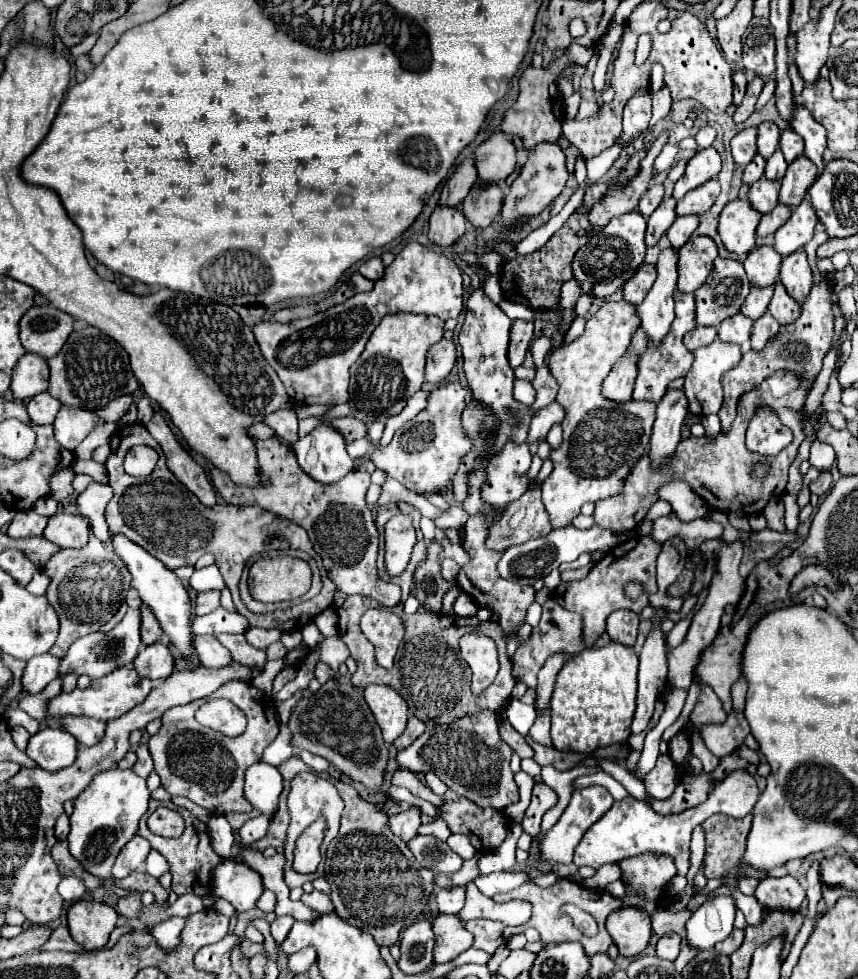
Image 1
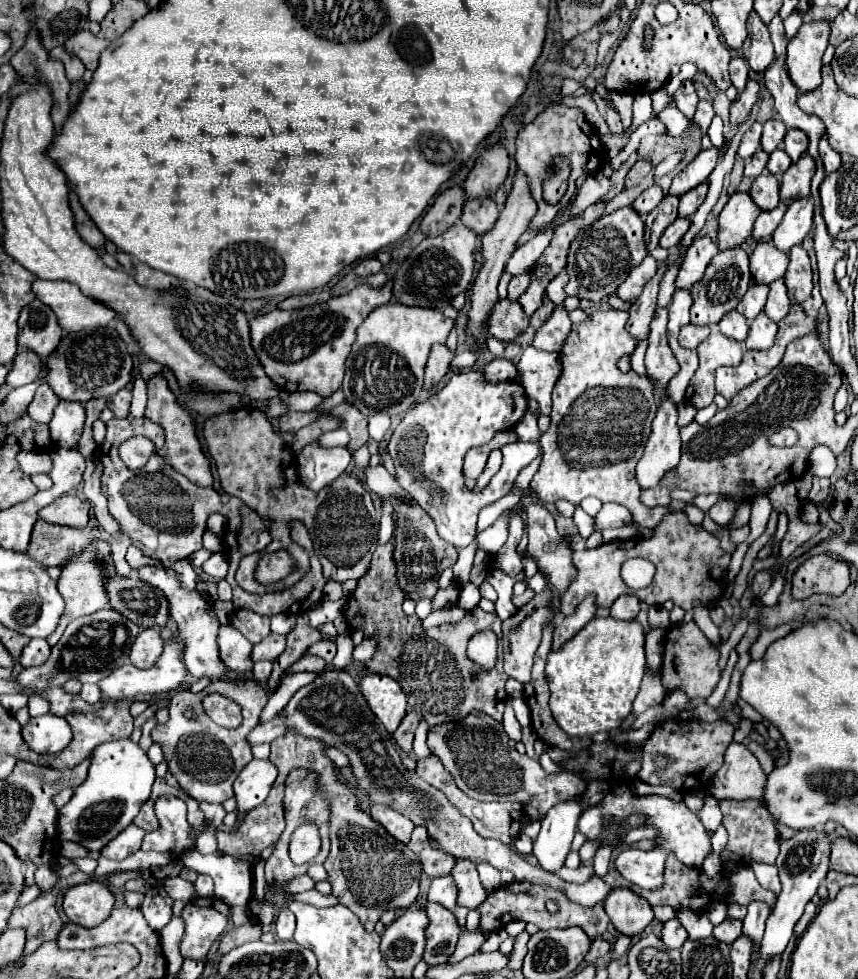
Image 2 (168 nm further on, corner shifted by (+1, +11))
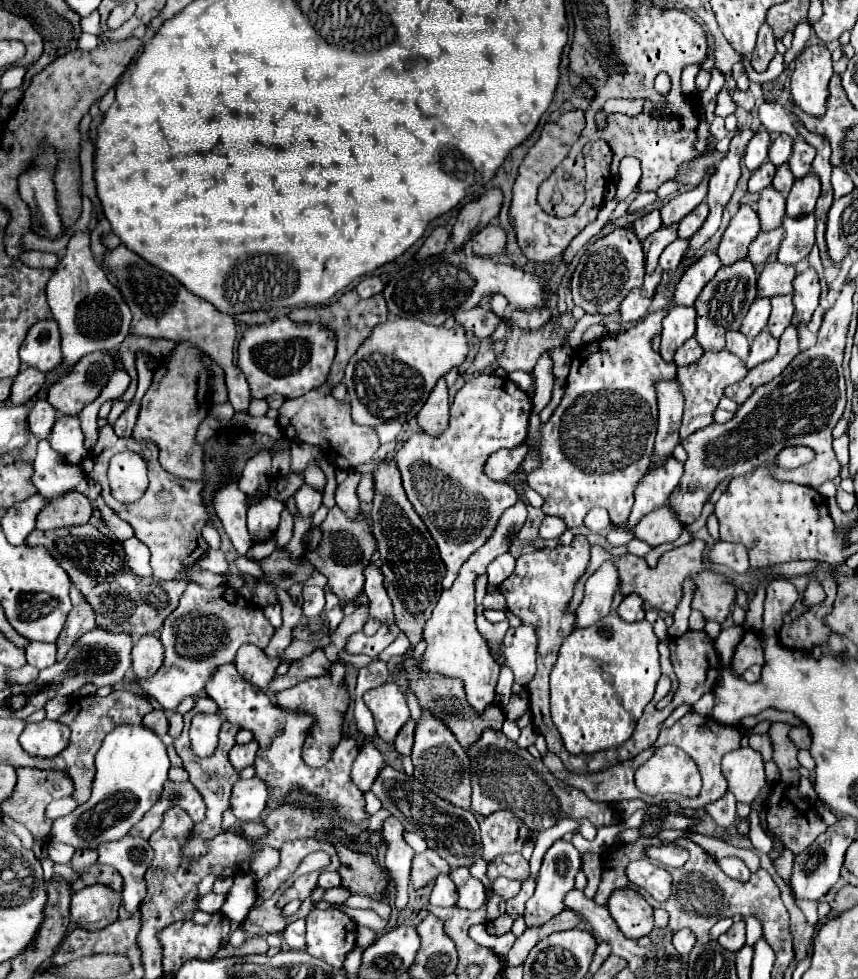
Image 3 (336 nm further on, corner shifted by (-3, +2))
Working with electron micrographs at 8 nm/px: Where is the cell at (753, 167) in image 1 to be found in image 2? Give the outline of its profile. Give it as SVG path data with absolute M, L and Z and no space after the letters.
M756 151L756 155L752 155L748 161L746 161L746 169L744 169L744 175L750 177L750 179L756 179L764 169L766 169L766 161L768 161L768 153L766 151Z

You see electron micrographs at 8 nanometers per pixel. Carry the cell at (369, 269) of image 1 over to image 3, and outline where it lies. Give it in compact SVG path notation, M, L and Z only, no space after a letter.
M366 276L358 282L356 286L356 292L362 296L362 298L370 298L374 294L380 294L384 290L384 282L380 280L380 276Z

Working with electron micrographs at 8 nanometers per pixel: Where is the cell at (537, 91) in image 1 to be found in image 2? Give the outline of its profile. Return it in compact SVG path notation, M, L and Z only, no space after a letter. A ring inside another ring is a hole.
M552 103L544 113L540 113L532 121L532 125L526 125L518 133L518 139L516 139L516 165L518 165L518 171L522 171L526 175L530 191L532 191L532 197L538 203L538 213L532 217L532 221L528 225L528 231L544 231L544 229L548 229L548 227L554 225L556 217L576 197L576 179L580 175L592 175L592 173L596 173L600 169L600 165L604 165L604 161L606 161L606 157L602 157L602 155L604 155L604 147L600 143L600 137L590 127L590 123L586 121L584 113L580 109L568 109L568 107L562 107L558 103ZM556 153L570 157L572 173L570 173L570 179L568 179L568 191L566 191L566 195L562 197L562 201L556 207L552 207L552 205L544 203L544 199L542 199L542 181L550 175L548 173L548 163L552 161L552 157Z

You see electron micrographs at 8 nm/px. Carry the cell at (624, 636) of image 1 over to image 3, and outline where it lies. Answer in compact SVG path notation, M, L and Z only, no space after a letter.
M626 596L618 606L618 616L626 622L638 622L644 618L644 608L640 596Z

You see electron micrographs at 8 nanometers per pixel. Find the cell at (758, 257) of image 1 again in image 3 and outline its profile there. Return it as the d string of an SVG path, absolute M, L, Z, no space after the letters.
M770 262L758 276L758 296L772 298L776 294L792 294L792 280L796 276L794 266Z

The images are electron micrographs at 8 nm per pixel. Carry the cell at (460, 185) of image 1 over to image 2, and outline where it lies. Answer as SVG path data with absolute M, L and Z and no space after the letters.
M452 187L448 191L442 191L422 219L420 227L422 227L424 235L434 237L434 235L440 235L442 231L446 231L448 227L452 227L462 215L464 201L466 201L464 191L460 187Z

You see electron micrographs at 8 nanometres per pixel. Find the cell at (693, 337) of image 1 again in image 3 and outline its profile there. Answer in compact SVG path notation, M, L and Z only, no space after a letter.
M690 338L690 340L686 340L686 342L676 350L674 362L676 362L678 366L688 366L688 364L694 364L702 354L704 354L704 350L700 348L700 344L698 344L694 338Z

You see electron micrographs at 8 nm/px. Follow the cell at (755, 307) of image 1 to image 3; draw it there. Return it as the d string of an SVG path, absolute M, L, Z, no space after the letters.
M756 298L752 308L748 310L748 314L744 316L740 332L744 336L748 336L748 340L752 340L754 336L758 336L766 328L768 316L770 316L770 300L768 298Z

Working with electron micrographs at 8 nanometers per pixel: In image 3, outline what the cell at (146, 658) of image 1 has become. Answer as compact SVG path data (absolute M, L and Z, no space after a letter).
M142 636L132 650L132 670L138 678L150 678L164 660L164 646L156 636Z

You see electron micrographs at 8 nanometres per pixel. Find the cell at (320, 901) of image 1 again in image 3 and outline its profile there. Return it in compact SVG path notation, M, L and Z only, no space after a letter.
M274 894L270 900L262 900L258 906L254 906L254 908L250 910L248 918L246 918L244 924L242 924L242 928L246 930L248 936L278 934L278 932L282 932L282 930L286 928L286 924L290 924L292 920L296 920L296 918L306 918L308 912L310 912L312 906L314 906L312 898L308 896L308 898L302 902L302 906L300 906L300 910L298 910L296 914L292 914L292 916L282 916L282 908L276 906L278 898L280 898L280 896Z

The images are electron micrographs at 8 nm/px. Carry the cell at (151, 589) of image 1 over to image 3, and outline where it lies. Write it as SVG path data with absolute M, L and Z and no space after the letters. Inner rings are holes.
M232 662L218 666L216 674L212 674L210 678L212 680L206 682L204 690L220 706L222 716L198 713L192 718L189 737L192 750L198 756L210 756L214 752L218 745L220 724L222 724L222 720L230 720L230 722L242 726L242 729L251 731L253 739L258 740L260 752L258 752L256 762L254 762L256 764L256 774L260 778L264 778L264 782L270 788L272 798L276 798L276 800L284 798L284 796L288 796L290 790L308 790L308 792L316 794L316 796L324 798L328 804L334 804L342 818L350 818L354 822L362 822L368 816L366 810L364 810L364 794L350 780L350 766L352 766L352 760L358 754L356 742L352 738L342 740L334 748L332 758L328 762L328 768L302 766L300 748L304 744L308 728L312 726L312 718L310 716L306 716L306 714L290 714L290 712L274 706L270 698L262 690L252 686L248 680L244 680L236 672ZM304 716L308 718L308 726L306 728L304 728ZM300 718L302 718L302 722L300 722ZM334 780L338 780L338 782L334 782Z

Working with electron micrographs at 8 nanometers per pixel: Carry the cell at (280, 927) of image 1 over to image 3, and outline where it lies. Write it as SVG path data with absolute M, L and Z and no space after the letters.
M296 920L296 922L292 922L292 924L286 926L286 930L284 930L282 936L284 936L284 942L286 942L290 948L294 948L294 950L304 950L304 944L306 944L304 932L306 932L304 920Z

